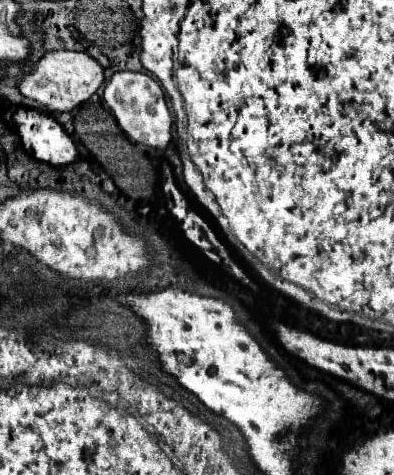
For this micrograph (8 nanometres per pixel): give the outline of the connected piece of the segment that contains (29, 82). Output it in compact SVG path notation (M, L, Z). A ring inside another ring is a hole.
M49 51L37 63L37 67L23 77L23 81L19 83L19 91L27 99L41 103L49 111L63 113L63 111L73 111L85 101L89 101L91 95L95 95L97 89L103 85L103 81L105 81L103 67L91 55L77 51Z

